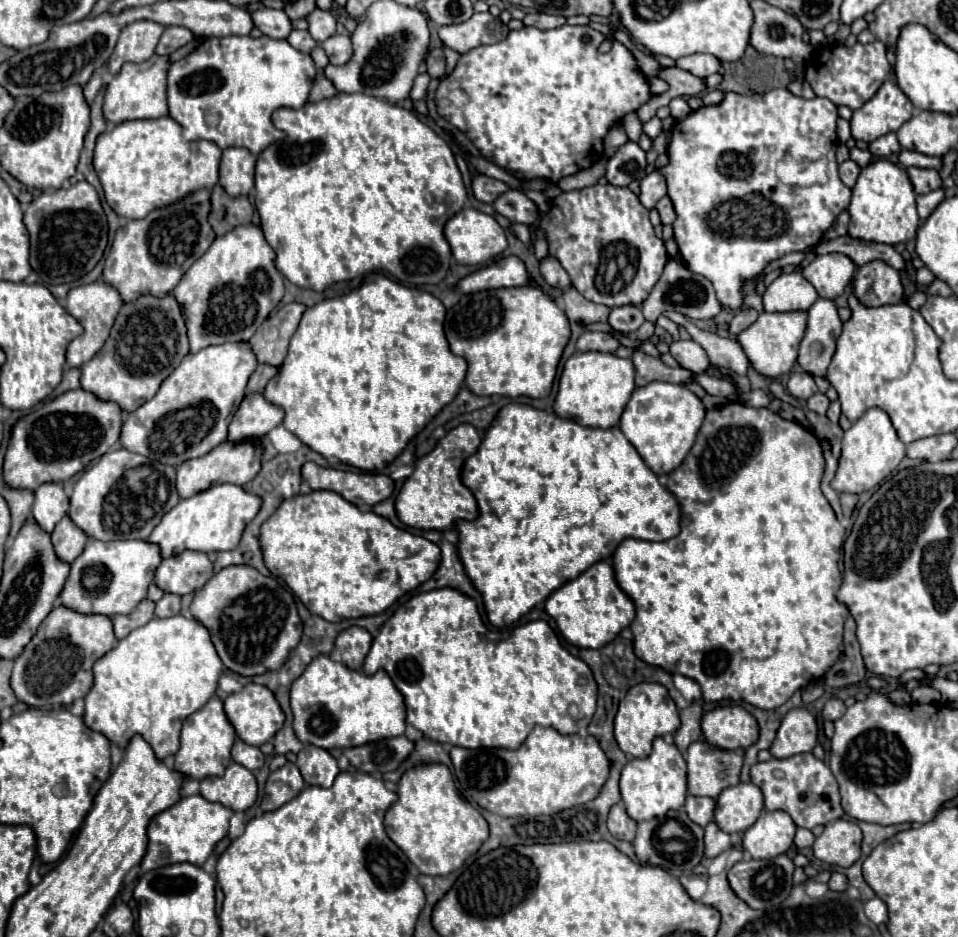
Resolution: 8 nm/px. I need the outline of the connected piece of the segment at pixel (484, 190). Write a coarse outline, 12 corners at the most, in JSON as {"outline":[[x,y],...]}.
{"outline":[[487,175],[473,179],[473,195],[481,203],[493,203],[509,187]]}

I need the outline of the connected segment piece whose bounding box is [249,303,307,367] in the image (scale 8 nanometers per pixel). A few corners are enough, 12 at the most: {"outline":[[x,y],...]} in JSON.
{"outline":[[307,305],[271,313],[249,339],[259,363],[283,363]]}

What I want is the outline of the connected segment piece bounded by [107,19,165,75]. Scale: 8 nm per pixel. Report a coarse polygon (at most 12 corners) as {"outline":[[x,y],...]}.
{"outline":[[147,19],[123,27],[107,61],[111,75],[155,53],[163,25]]}

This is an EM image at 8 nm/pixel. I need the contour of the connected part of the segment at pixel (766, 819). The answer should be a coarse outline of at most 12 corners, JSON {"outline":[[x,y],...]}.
{"outline":[[763,811],[743,835],[753,859],[771,859],[793,845],[795,823]]}

